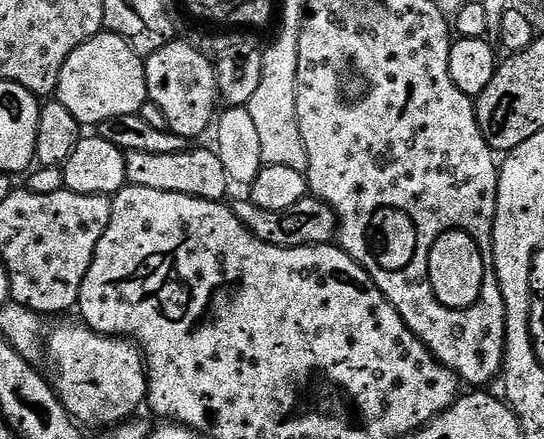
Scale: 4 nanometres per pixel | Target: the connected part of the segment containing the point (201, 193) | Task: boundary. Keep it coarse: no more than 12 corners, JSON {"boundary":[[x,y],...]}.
{"boundary":[[213,149],[129,152],[131,186],[209,202],[232,186]]}

